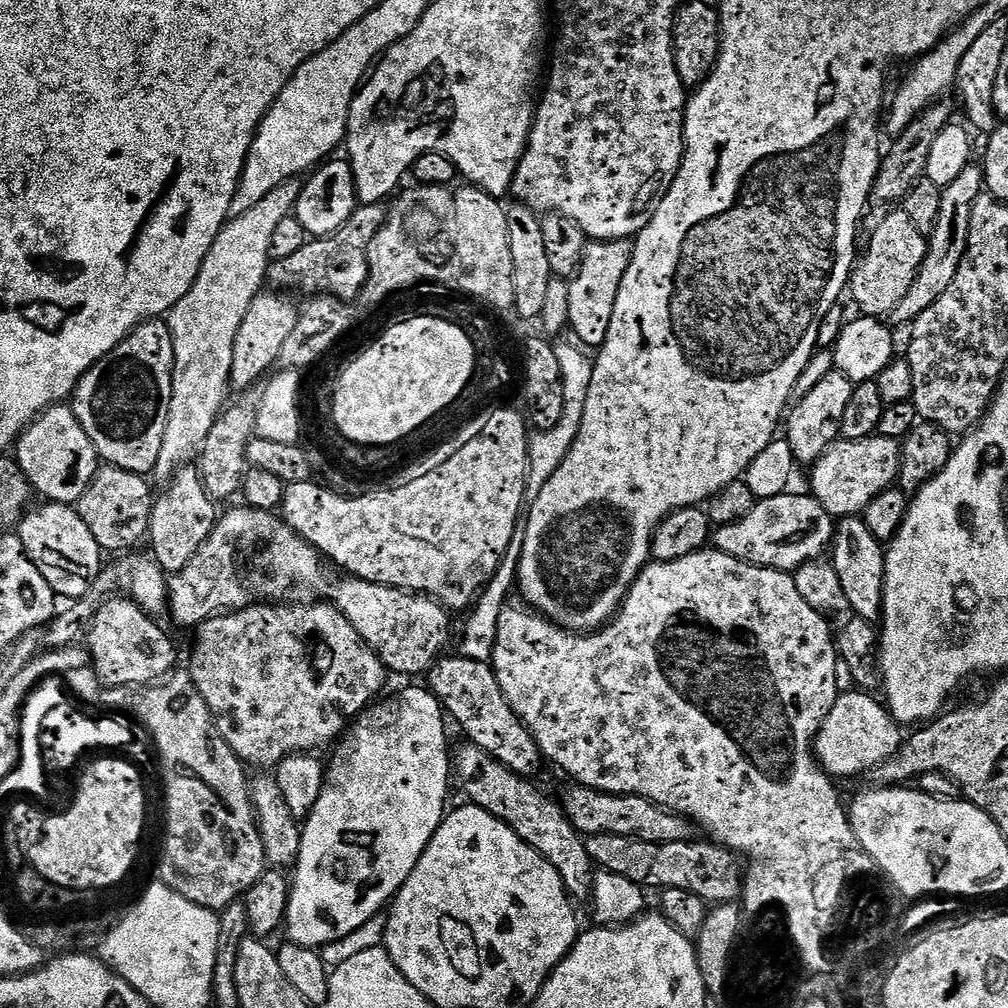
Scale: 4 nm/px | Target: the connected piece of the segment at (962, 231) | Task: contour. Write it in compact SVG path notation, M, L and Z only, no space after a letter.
M973 162L940 190L942 194L942 207L938 210L938 226L934 226L934 234L927 237L928 253L914 278L914 286L906 290L906 298L894 306L890 320L893 325L904 324L910 326L918 318L918 314L923 314L925 310L930 310L938 298L942 298L942 293L954 282L954 274L958 274L958 266L962 266L962 258L968 249L968 239L970 238L970 214L974 214L974 202L985 191L984 170L979 163Z

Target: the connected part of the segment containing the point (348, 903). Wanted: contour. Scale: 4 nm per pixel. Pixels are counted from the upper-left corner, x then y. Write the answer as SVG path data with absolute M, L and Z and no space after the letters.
M421 686L421 688L404 688L393 700L383 700L381 699L365 708L355 723L345 731L339 743L335 745L335 748L337 747L336 753L333 754L332 761L329 759L326 764L324 793L318 798L318 802L314 805L314 810L309 814L308 819L303 821L302 850L296 859L294 869L296 877L293 875L290 880L288 914L286 917L287 939L298 946L320 950L325 944L346 939L348 935L354 933L354 930L358 930L363 923L381 915L389 901L395 897L398 889L404 885L406 878L410 878L414 866L418 866L418 858L422 858L430 838L436 833L438 826L445 818L444 799L448 796L448 780L450 784L450 748L448 752L448 736L444 733L446 713L441 708L440 701L424 686Z

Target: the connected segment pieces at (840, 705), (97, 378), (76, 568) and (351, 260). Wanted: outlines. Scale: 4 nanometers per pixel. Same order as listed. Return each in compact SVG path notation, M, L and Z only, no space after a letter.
M864 690L841 691L837 695L830 714L822 722L814 741L816 759L820 767L833 778L840 776L860 776L891 760L902 743L901 725L896 723L891 712L883 703L875 700L875 695Z
M157 318L155 320L147 320L144 324L139 324L132 333L123 340L118 346L114 346L114 350L110 350L110 354L106 354L106 358L102 358L94 365L91 370L85 374L78 382L76 391L70 397L70 407L72 413L78 418L78 422L82 426L82 430L86 430L86 434L90 438L90 442L94 442L96 454L100 457L105 465L121 468L122 470L130 470L134 474L147 477L149 473L155 469L158 462L158 454L162 450L162 437L166 435L166 418L170 414L170 398L172 397L172 375L174 374L174 342L172 335L168 329L167 319Z
M44 502L41 505L41 508L33 507L20 521L18 525L20 541L26 550L26 554L34 562L34 566L38 566L42 578L46 578L46 582L50 582L50 586L56 592L57 597L64 599L65 596L68 599L66 601L75 602L82 599L86 592L90 590L94 580L98 578L102 569L102 561L100 562L102 549L98 546L98 542L94 542L94 534L90 534L86 522L82 522L80 513L75 507L51 502Z
M366 204L357 207L356 213L337 232L332 233L331 236L309 239L308 244L302 246L302 250L298 250L296 255L292 255L284 262L283 268L289 278L297 280L302 291L312 292L308 294L327 294L337 296L339 300L355 301L364 291L368 281L368 244L374 238L380 225L384 223L386 212L385 209L382 209L380 204Z

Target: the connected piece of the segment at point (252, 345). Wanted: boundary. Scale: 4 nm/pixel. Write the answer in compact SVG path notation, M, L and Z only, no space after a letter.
M261 294L254 298L254 302L250 302L250 310L246 318L242 318L242 326L238 326L238 334L234 338L234 362L230 370L233 389L251 389L256 383L261 383L260 376L269 375L268 368L277 367L278 354L282 354L282 346L294 331L300 313L301 309L296 308L294 301L283 300L280 296Z

